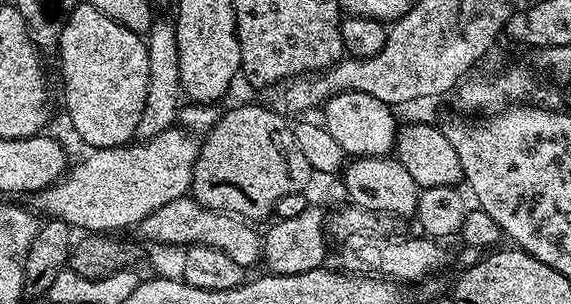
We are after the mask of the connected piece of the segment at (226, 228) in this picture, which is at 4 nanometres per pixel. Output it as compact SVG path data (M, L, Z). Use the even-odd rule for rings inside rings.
M185 196L178 200L170 200L170 204L164 204L162 208L158 208L158 212L146 216L138 230L148 237L149 243L168 243L183 248L189 246L218 248L218 252L226 252L226 256L230 256L234 264L251 268L262 258L262 234L252 226L255 225L251 221L238 218L235 214L222 214L218 210L210 210L198 204L195 198Z

